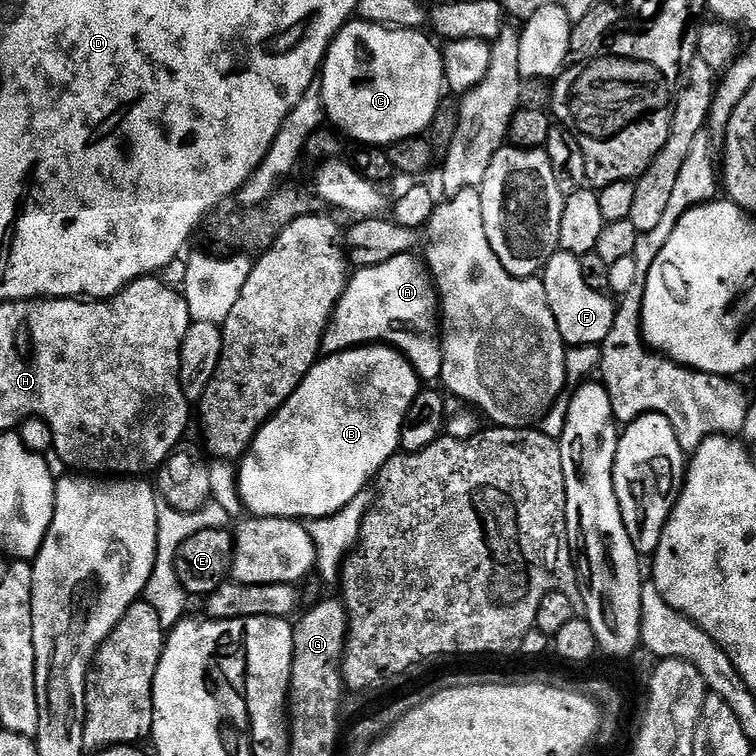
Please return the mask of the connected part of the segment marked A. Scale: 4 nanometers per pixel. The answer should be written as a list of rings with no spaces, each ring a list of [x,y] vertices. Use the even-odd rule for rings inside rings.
[[[412,254],[398,256],[381,265],[361,268],[351,273],[324,335],[325,353],[387,342],[392,346],[402,346],[404,355],[415,366],[421,381],[441,379],[444,346],[442,332],[438,327],[442,316],[440,298],[431,272],[415,258]]]

